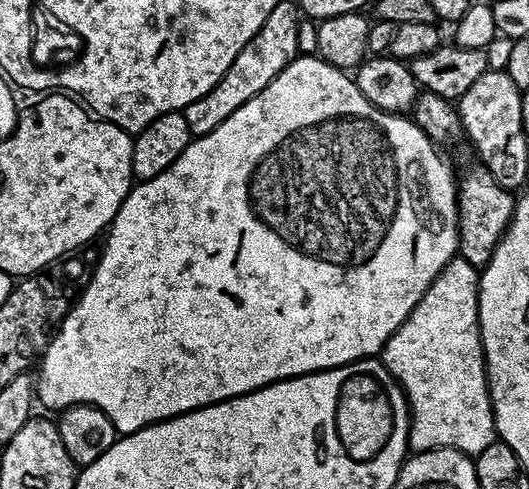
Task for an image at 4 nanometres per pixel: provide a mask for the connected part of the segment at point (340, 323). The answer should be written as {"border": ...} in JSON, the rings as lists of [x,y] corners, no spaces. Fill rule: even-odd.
{"border":[[[297,56],[287,68],[278,72],[278,76],[274,80],[270,80],[270,84],[266,84],[266,88],[262,88],[262,92],[258,92],[258,96],[246,100],[246,104],[242,104],[242,108],[238,108],[238,112],[226,116],[226,120],[222,120],[222,124],[218,124],[218,128],[214,128],[214,132],[193,137],[192,141],[188,143],[188,147],[182,152],[182,156],[178,156],[178,160],[174,160],[174,164],[170,164],[170,168],[166,168],[166,172],[158,172],[158,176],[137,181],[129,190],[126,200],[122,200],[122,204],[114,216],[112,225],[106,231],[106,237],[103,239],[103,242],[105,241],[104,250],[102,246],[90,277],[83,283],[82,289],[84,291],[81,292],[80,299],[73,304],[69,314],[67,311],[59,319],[58,329],[39,355],[38,369],[34,374],[34,394],[39,405],[41,402],[46,409],[53,410],[53,412],[66,410],[69,406],[77,404],[97,406],[112,421],[117,435],[123,436],[152,426],[155,422],[165,422],[167,418],[173,418],[215,402],[224,402],[227,398],[237,398],[239,394],[248,394],[251,390],[268,386],[272,382],[281,382],[283,378],[297,378],[300,374],[312,374],[316,370],[333,370],[336,366],[345,366],[363,358],[379,355],[380,351],[384,349],[386,340],[390,340],[390,336],[394,336],[396,329],[408,319],[410,312],[414,312],[414,308],[418,304],[418,300],[422,300],[426,288],[430,288],[430,284],[434,284],[434,280],[440,275],[442,268],[449,260],[457,257],[460,245],[458,182],[454,174],[452,178],[452,170],[448,167],[447,160],[436,151],[439,150],[437,143],[431,142],[426,136],[426,132],[422,132],[422,128],[418,128],[411,117],[382,112],[377,106],[370,104],[370,100],[366,100],[366,96],[362,96],[355,81],[345,71],[338,69],[337,66],[331,66],[319,56],[311,57]]]}

